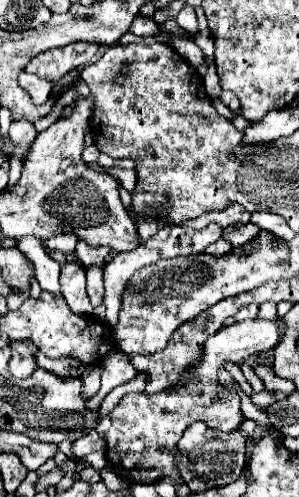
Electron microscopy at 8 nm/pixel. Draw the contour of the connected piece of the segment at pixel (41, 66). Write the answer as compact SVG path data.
M86 42L52 48L34 56L34 60L30 60L30 64L26 66L26 72L32 72L50 82L58 82L68 72L90 62L96 56L96 52L98 52L98 46L86 44Z

